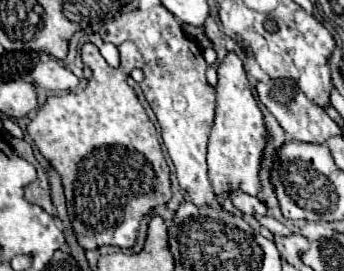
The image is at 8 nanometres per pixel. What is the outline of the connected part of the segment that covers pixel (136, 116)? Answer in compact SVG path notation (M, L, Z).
M85 42L79 54L81 54L83 64L89 66L93 72L87 86L81 92L47 98L45 104L39 106L35 118L27 124L27 134L33 138L43 158L61 176L65 198L67 198L69 220L73 224L73 230L81 248L91 250L101 244L117 244L119 248L131 248L135 244L137 228L143 216L151 208L165 206L171 200L169 168L159 146L157 130L153 122L147 118L133 88L127 84L129 72L133 68L141 68L143 58L133 42L123 42L119 46L121 62L117 68L109 66L99 54L97 46L91 42Z

